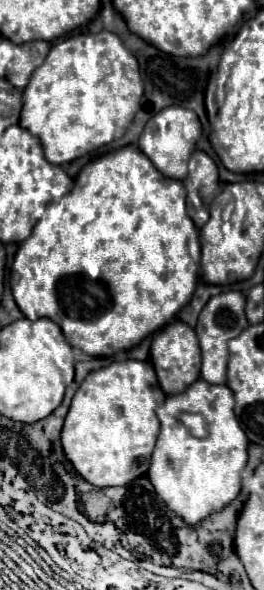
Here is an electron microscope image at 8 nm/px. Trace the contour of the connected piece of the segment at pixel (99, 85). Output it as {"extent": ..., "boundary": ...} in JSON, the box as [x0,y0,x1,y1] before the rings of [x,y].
{"extent":[19,31,143,165],"boundary":[[[111,31],[81,33],[55,43],[23,89],[19,125],[39,137],[53,165],[69,163],[115,139],[131,125],[143,95],[139,63]]]}

